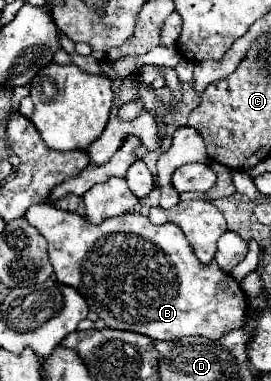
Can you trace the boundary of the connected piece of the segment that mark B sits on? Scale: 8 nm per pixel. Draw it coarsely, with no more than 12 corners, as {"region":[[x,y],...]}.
{"region":[[126,212],[26,220],[108,328],[220,340],[246,294],[184,232]]}

